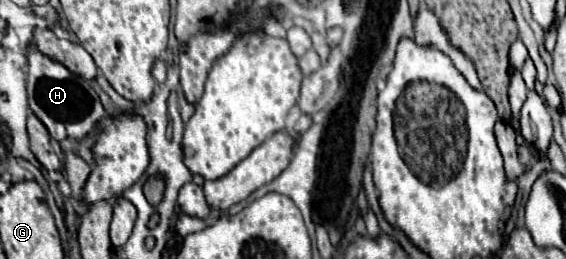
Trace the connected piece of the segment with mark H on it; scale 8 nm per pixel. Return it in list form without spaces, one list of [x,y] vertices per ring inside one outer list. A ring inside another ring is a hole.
[[[28,44],[28,100],[32,112],[46,124],[52,138],[58,142],[66,140],[84,140],[100,122],[104,122],[106,112],[98,98],[98,92],[86,78],[76,78],[66,66],[60,62],[52,62],[46,54],[36,50],[36,44]]]

